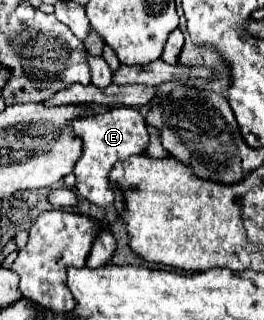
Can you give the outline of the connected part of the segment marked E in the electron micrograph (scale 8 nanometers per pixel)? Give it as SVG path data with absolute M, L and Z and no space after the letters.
M110 107L104 113L98 113L86 119L76 119L70 125L72 125L72 131L82 137L82 143L84 143L82 157L78 159L74 167L76 193L94 205L112 207L114 193L108 187L108 171L118 159L144 153L144 149L148 147L148 131L146 131L144 117L130 107Z

